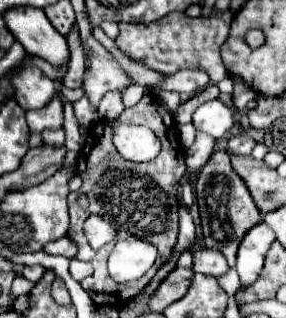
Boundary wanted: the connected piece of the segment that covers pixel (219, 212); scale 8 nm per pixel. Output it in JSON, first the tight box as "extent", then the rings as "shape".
{"extent":[196,152,262,268],"shape":[[[214,152],[206,166],[200,170],[196,178],[196,198],[198,198],[198,208],[200,208],[200,220],[202,220],[202,232],[204,232],[204,244],[206,248],[220,250],[228,266],[232,268],[236,264],[236,250],[246,234],[248,228],[258,224],[262,220],[262,214],[258,212],[254,200],[248,196],[246,184],[242,178],[232,170],[230,166],[230,156],[228,152]]]}

